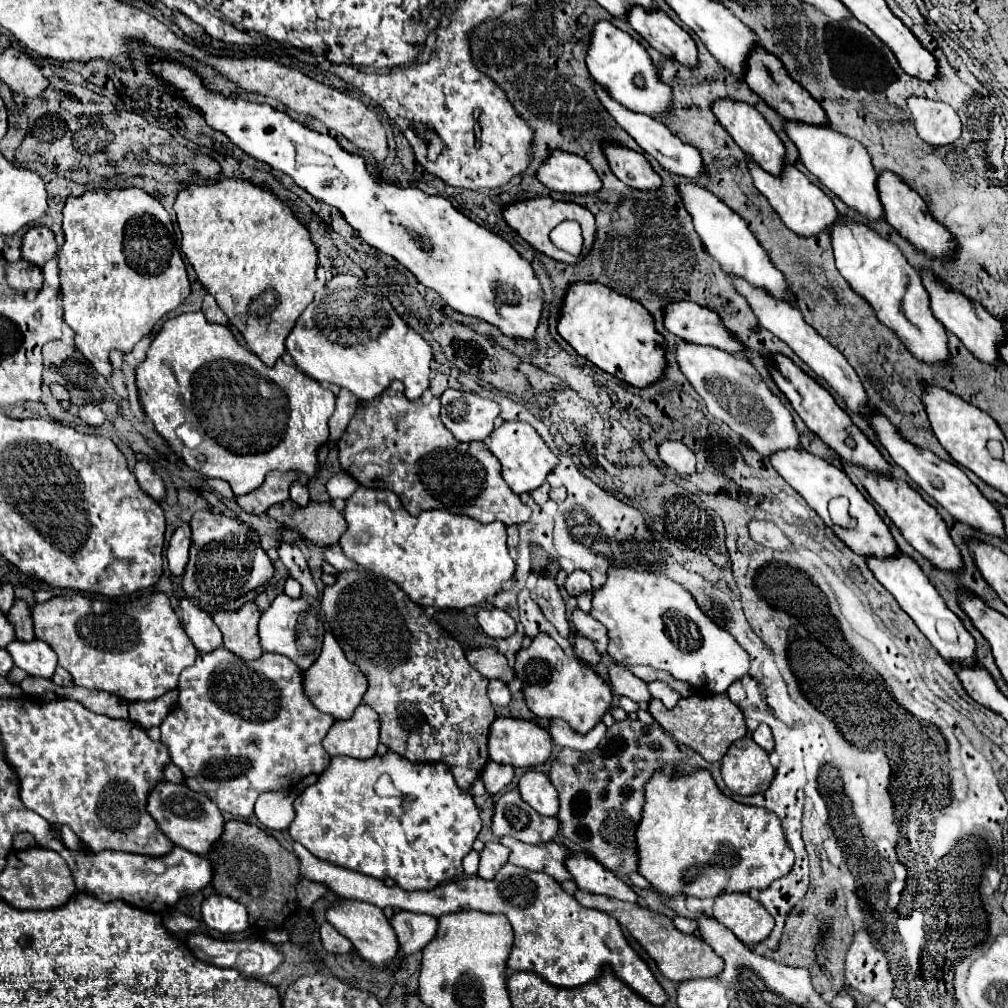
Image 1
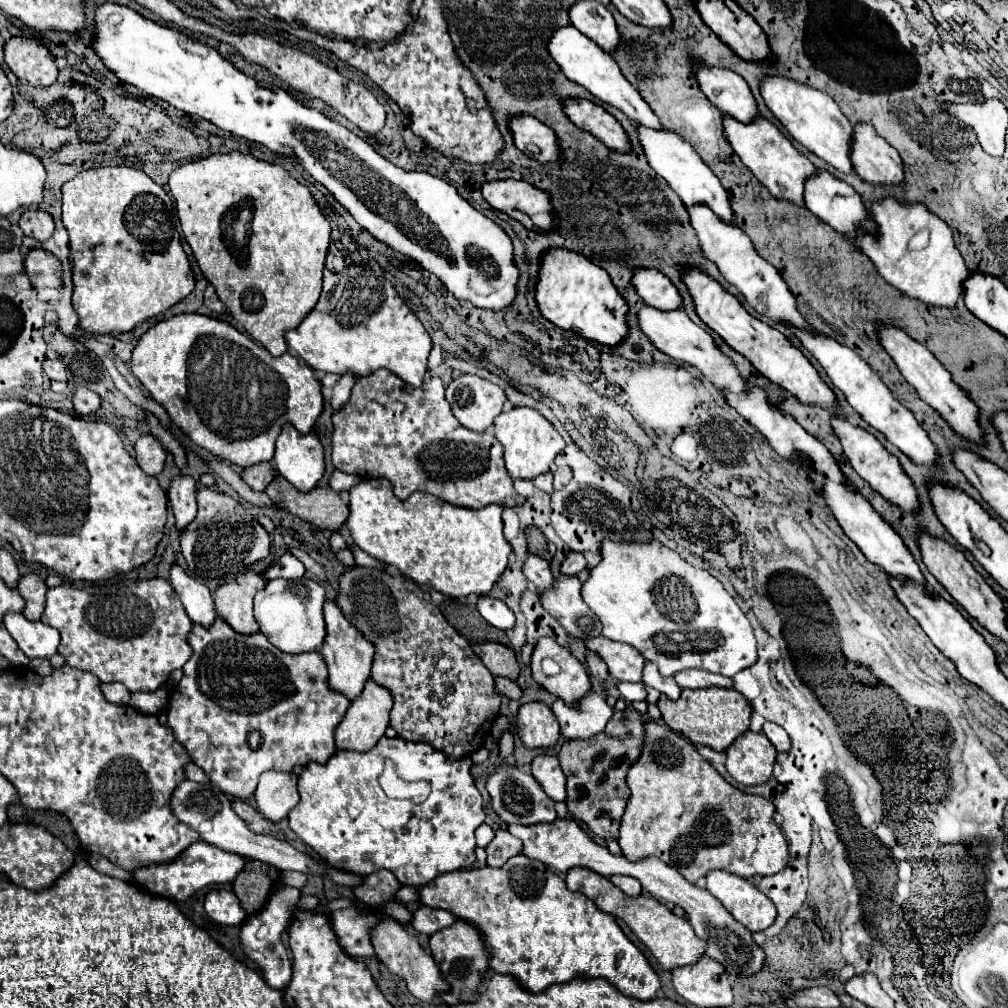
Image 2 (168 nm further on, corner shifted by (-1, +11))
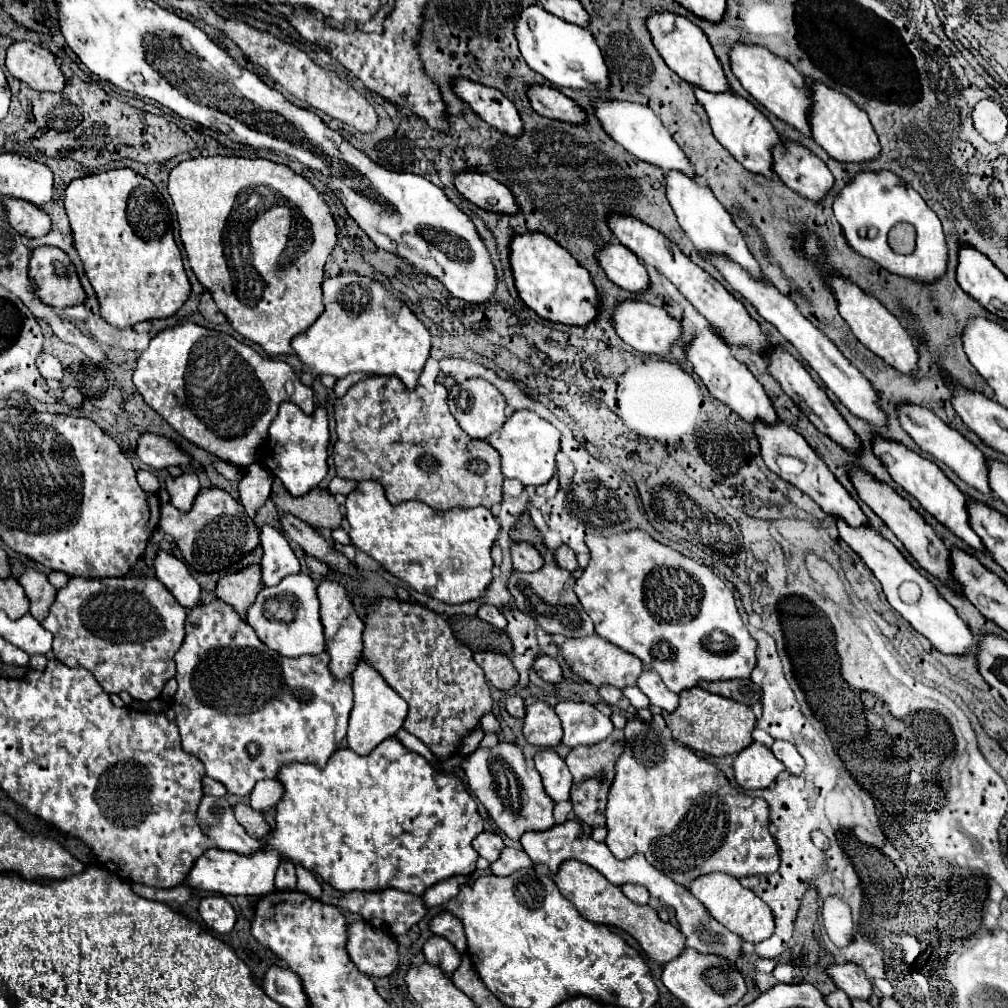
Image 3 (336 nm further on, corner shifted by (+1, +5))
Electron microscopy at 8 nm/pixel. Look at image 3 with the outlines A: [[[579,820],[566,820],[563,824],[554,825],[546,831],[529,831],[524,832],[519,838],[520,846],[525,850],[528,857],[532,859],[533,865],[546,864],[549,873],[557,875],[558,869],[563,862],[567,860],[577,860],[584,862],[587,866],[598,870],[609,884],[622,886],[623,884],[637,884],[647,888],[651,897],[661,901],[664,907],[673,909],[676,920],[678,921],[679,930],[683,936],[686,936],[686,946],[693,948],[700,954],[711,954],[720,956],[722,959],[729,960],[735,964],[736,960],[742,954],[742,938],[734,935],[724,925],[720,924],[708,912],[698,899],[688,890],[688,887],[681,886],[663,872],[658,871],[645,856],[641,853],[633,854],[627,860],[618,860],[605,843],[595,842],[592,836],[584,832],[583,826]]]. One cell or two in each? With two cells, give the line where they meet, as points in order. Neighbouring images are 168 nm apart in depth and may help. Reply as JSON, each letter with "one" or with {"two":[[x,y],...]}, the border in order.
{"A":"one"}

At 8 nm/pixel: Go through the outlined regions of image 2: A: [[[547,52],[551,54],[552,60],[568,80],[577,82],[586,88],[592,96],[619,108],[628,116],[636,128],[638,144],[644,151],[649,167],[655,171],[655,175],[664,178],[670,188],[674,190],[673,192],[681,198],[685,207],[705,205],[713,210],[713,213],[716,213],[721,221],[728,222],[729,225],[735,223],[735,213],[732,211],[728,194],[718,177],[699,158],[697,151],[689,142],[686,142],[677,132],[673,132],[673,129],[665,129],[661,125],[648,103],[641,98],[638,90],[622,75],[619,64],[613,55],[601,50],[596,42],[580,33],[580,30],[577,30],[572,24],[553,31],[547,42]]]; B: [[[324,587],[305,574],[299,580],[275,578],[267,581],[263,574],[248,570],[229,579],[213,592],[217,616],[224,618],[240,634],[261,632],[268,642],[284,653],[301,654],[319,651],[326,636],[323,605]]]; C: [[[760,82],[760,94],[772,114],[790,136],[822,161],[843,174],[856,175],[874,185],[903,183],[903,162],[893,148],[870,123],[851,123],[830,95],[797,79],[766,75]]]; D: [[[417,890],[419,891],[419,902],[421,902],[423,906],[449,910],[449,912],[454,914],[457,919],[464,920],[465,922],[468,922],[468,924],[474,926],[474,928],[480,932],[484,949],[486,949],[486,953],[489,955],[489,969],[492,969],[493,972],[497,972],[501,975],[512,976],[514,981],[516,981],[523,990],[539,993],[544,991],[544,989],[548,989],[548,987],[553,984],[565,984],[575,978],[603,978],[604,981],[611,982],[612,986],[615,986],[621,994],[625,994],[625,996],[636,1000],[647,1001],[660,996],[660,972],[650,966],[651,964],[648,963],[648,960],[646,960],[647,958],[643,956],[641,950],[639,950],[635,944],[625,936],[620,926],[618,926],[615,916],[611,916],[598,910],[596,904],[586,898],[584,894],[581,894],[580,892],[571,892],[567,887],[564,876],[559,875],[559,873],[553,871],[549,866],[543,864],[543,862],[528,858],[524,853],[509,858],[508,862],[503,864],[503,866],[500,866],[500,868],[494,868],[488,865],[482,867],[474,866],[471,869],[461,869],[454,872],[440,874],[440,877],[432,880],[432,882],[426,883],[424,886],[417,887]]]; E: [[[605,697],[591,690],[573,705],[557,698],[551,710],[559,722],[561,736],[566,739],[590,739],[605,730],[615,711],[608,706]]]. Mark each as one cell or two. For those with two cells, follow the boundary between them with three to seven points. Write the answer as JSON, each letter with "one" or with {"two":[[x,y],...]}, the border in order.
{"A":{"two":[[633,123],[636,122],[655,129],[663,128]]},"B":{"two":[[267,581],[265,586],[252,600],[253,618],[258,625],[259,631]]},"C":{"two":[[853,123],[848,156],[854,172]]},"D":"one","E":"one"}

